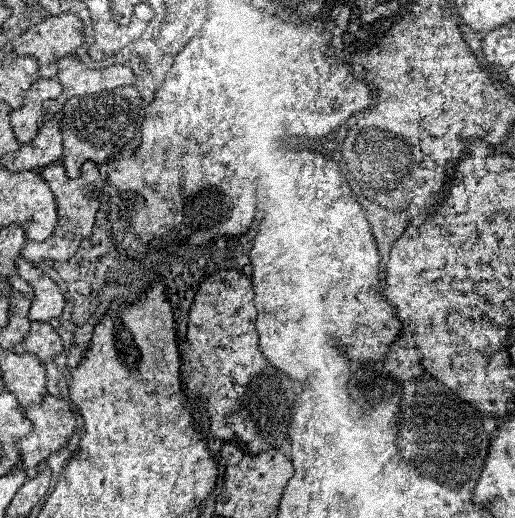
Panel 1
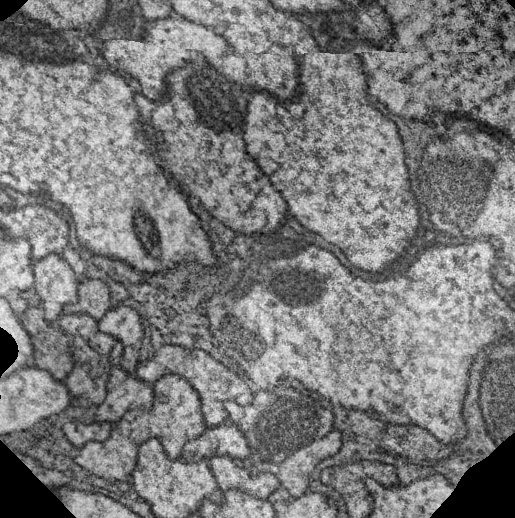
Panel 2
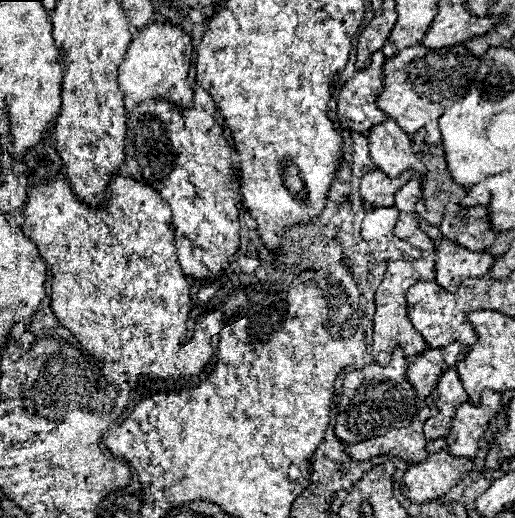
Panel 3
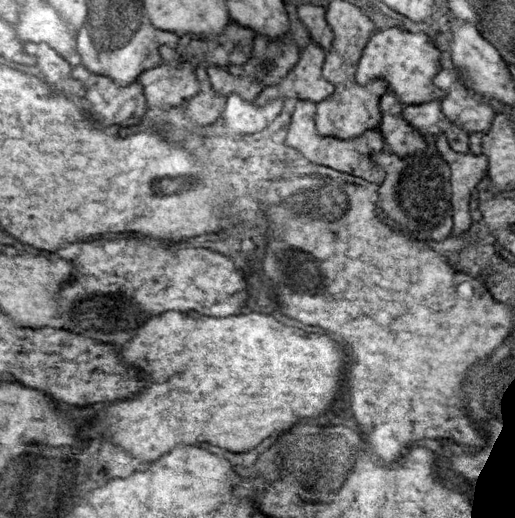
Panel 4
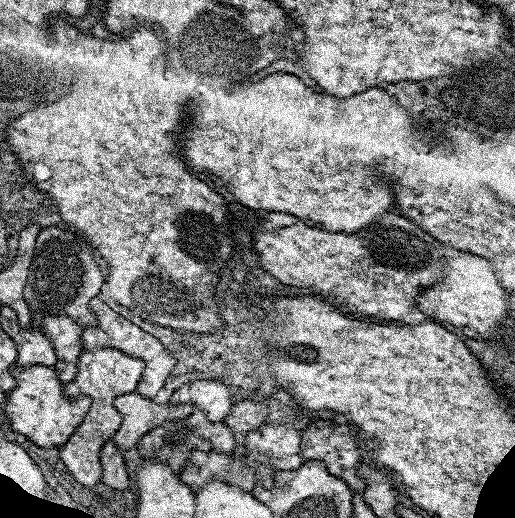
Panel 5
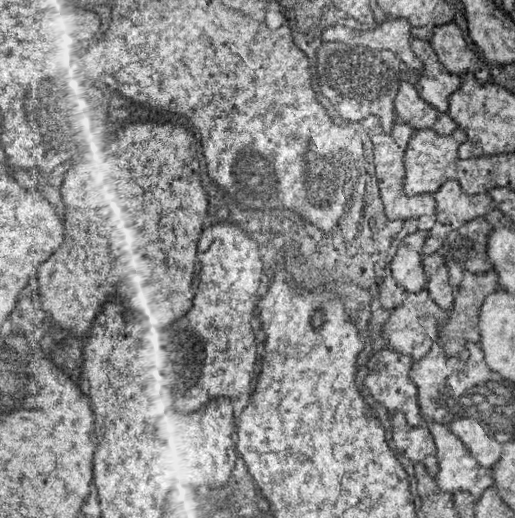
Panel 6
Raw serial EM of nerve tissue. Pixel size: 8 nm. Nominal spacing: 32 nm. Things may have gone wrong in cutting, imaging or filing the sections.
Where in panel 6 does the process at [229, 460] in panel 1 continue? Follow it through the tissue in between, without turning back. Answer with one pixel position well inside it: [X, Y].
[196, 446]

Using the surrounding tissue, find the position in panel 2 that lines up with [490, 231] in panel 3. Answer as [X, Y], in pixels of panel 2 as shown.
[81, 397]

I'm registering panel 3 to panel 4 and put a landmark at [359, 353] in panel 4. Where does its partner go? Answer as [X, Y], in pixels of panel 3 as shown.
[203, 387]

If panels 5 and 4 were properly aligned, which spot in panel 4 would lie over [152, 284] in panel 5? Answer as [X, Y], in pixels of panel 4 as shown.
[328, 212]

